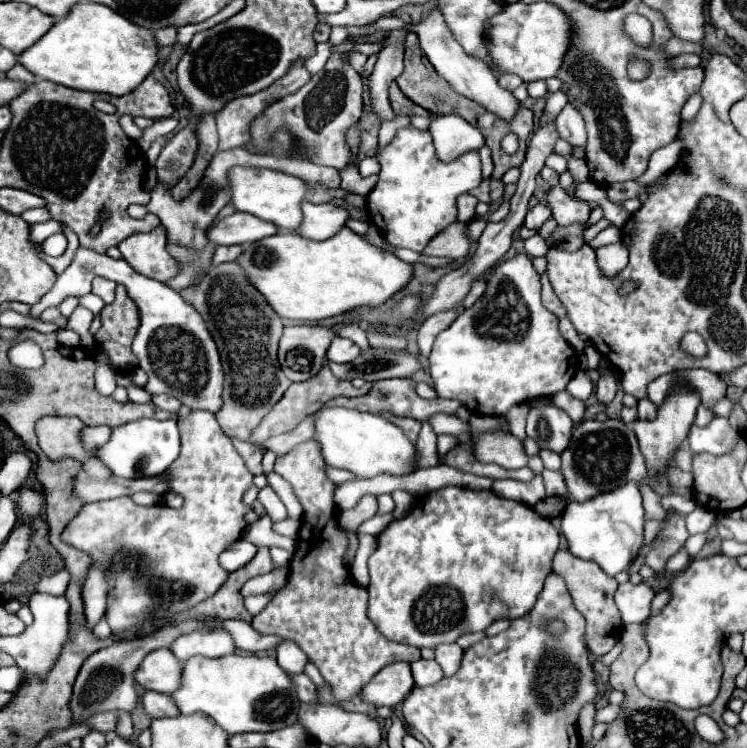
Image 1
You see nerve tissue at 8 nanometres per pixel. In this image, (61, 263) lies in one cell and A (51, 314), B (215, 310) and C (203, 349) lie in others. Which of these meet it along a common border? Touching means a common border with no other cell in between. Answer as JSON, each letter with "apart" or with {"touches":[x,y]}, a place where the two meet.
{"A":"apart","B":"apart","C":{"touches":[70,263]}}

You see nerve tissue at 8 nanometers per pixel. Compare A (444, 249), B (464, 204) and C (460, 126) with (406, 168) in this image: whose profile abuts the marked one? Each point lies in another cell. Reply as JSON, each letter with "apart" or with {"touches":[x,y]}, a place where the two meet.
{"A":{"touches":[437,234]},"B":{"touches":[456,204]},"C":{"touches":[442,160]}}

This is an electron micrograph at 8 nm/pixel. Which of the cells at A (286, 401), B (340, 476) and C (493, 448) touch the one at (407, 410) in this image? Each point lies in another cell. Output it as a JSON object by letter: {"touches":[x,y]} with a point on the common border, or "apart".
{"A":{"touches":[349,396]},"B":"apart","C":"apart"}

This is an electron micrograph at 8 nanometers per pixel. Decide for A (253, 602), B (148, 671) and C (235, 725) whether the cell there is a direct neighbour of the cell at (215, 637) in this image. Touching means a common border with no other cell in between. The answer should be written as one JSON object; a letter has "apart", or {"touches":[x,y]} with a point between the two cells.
{"A":"apart","B":{"touches":[175,656]},"C":{"touches":[210,657]}}

